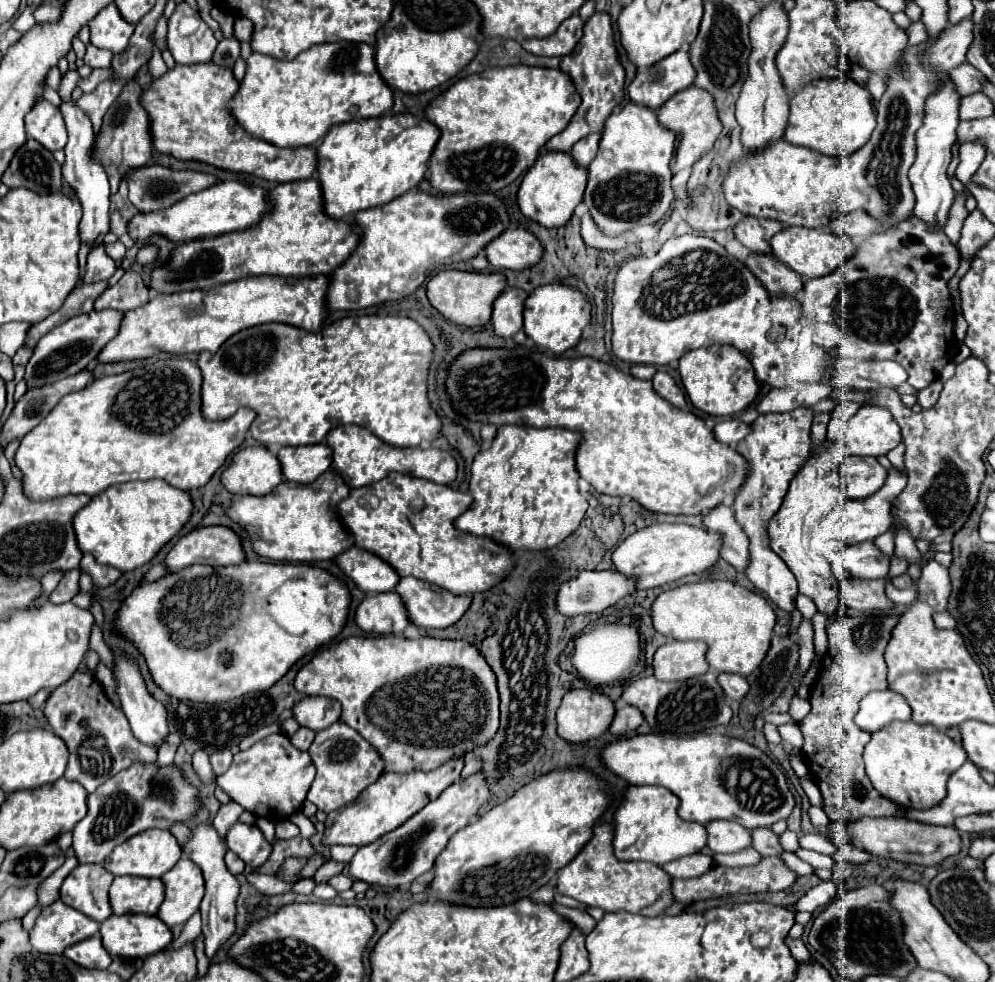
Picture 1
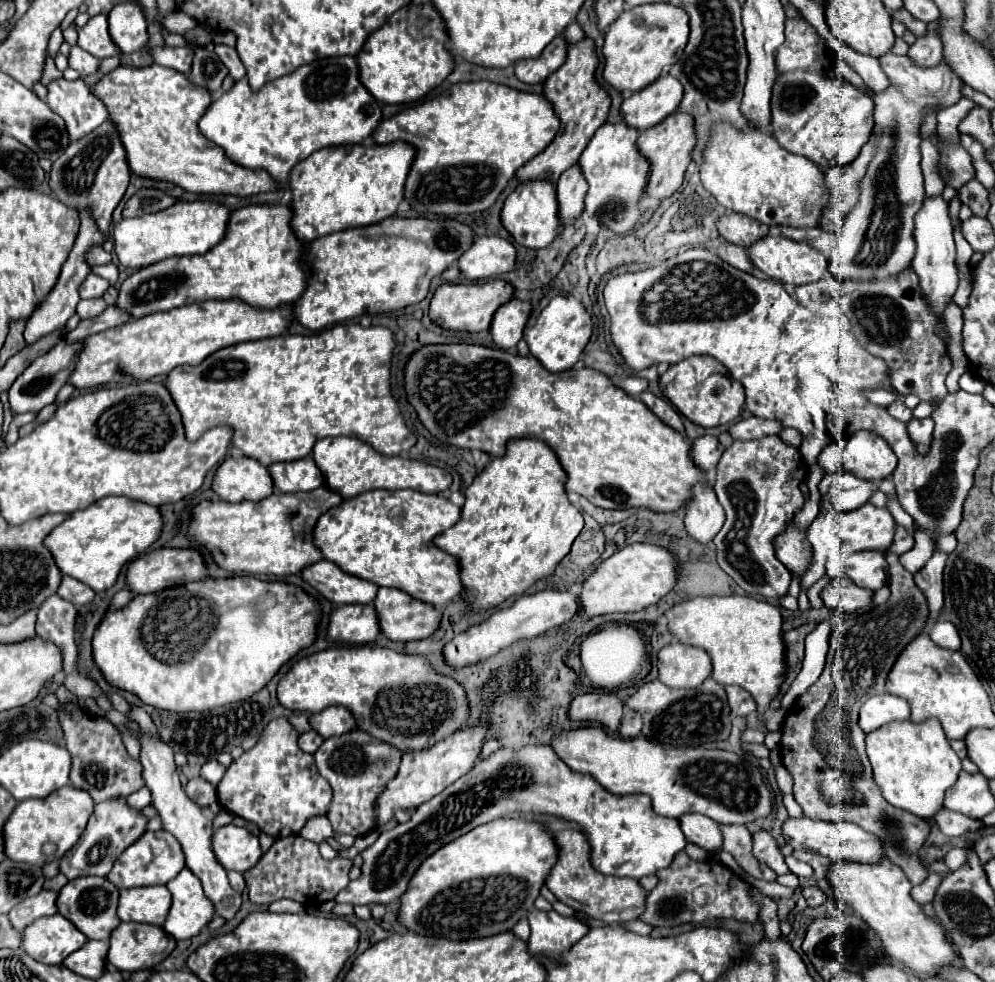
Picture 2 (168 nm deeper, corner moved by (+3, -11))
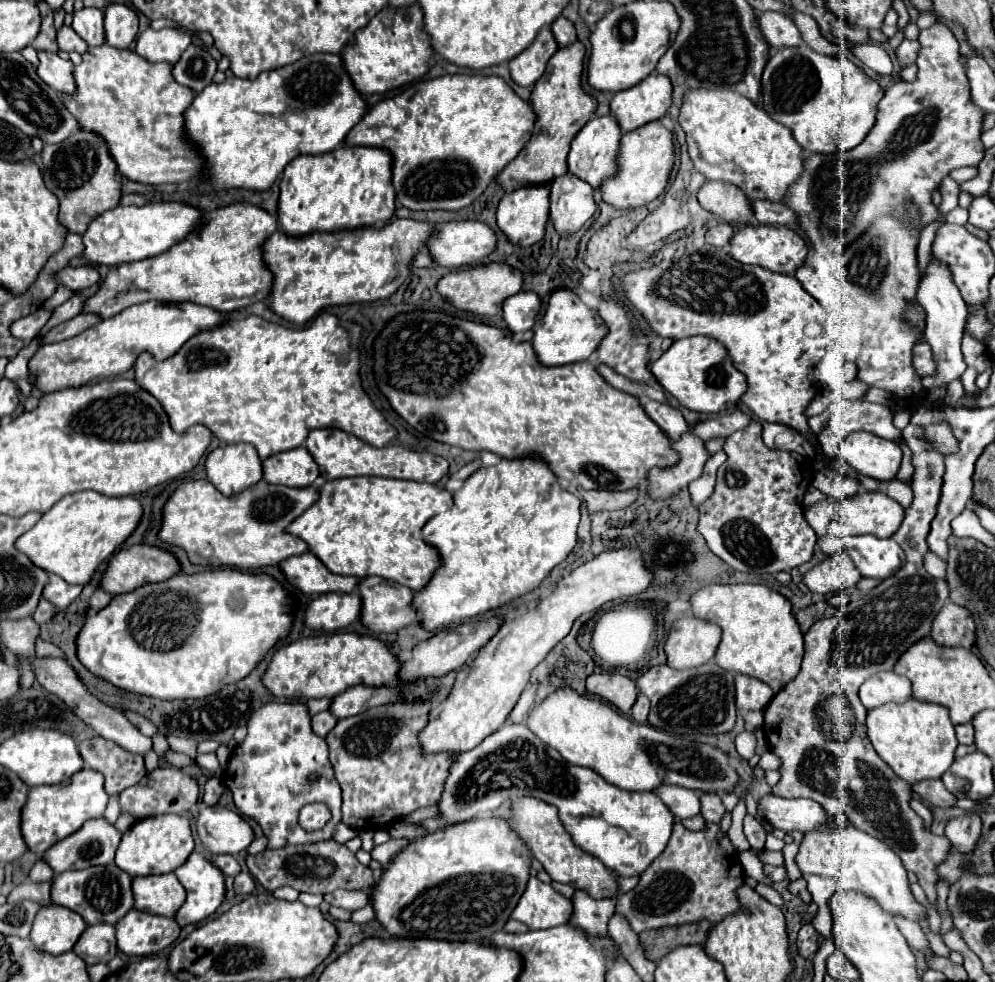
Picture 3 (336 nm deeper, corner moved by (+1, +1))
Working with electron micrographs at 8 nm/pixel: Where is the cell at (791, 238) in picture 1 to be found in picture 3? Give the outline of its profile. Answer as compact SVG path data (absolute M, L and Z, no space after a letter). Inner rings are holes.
M748 224L744 228L740 228L734 234L734 240L730 242L732 250L730 254L738 260L738 262L746 262L746 264L758 264L762 268L768 268L772 272L780 272L780 274L794 274L808 256L808 246L806 242L790 228L786 226L764 226L764 224Z

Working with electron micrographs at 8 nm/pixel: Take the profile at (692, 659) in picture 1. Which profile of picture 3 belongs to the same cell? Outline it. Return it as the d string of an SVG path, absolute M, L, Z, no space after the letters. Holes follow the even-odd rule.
M692 616L678 618L664 644L668 666L674 670L688 670L710 662L720 644L720 636L722 630L716 624Z

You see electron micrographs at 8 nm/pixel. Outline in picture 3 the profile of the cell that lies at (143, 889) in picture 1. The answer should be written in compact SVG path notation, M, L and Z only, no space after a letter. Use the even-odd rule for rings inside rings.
M170 874L136 876L132 880L134 908L160 916L174 916L184 904L184 888L178 878Z

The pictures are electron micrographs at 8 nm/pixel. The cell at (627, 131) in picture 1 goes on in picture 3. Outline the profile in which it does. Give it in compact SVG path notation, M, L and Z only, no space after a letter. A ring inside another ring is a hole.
M612 114L602 116L602 118L592 118L580 130L580 134L572 140L572 148L568 154L568 172L572 172L574 176L588 182L594 190L598 190L602 186L602 182L606 182L618 174L620 138L622 138L622 130Z

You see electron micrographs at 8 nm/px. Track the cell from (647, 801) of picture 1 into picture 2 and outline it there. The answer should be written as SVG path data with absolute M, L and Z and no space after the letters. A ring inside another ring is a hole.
M534 744L522 750L500 748L484 760L478 760L470 774L450 784L442 794L424 802L406 824L382 832L374 846L360 852L364 858L362 876L352 880L334 900L352 906L376 906L398 900L416 868L446 842L510 814L548 814L576 822L588 838L592 866L610 876L640 880L668 868L676 852L684 850L686 838L678 820L654 814L648 796L616 796L604 790L594 778L574 774L550 746Z

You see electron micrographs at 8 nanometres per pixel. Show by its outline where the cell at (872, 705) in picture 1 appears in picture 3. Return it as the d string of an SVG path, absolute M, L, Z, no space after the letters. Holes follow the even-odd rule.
M894 672L876 674L876 678L868 678L868 682L860 686L860 700L866 710L878 708L886 702L906 702L910 696L912 688L908 678Z

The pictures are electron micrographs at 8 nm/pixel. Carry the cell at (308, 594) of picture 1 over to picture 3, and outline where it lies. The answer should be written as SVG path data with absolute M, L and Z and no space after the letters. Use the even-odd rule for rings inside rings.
M150 544L122 548L110 558L100 588L114 594L114 598L104 610L88 616L76 640L78 658L92 674L128 692L146 694L160 700L206 698L222 686L246 678L276 646L276 642L290 634L294 624L294 602L288 590L276 578L268 574L246 574L232 568L200 574L178 572L178 558L164 548Z

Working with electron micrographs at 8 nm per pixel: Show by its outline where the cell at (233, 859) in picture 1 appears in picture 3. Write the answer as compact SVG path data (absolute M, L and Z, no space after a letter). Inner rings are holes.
M248 872L236 874L234 890L236 890L236 894L250 894L254 890L254 878Z

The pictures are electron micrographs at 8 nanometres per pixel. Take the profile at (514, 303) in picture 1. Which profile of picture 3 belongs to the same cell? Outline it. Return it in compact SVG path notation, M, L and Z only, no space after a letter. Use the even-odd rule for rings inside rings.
M520 290L514 296L508 296L502 304L502 318L512 334L526 332L534 326L534 318L542 306L538 294L530 290Z

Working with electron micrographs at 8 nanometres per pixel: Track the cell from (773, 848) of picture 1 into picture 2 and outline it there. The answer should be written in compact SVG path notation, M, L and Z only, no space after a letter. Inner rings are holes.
M720 826L722 830L722 850L730 852L734 860L744 868L752 878L758 880L774 880L774 872L766 866L762 866L754 856L752 856L752 834L746 830L746 826Z

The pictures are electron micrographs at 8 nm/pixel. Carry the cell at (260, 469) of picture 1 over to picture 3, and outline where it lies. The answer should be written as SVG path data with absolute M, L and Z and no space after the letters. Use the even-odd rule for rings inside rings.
M226 444L208 454L206 474L224 496L234 496L262 480L262 460L252 444Z

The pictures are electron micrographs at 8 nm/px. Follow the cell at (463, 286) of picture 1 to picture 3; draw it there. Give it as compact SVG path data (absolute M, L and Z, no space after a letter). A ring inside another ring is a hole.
M492 262L476 268L450 272L444 278L440 278L436 288L438 288L438 294L458 310L472 312L478 316L494 316L494 314L500 314L500 302L504 302L504 298L520 292L522 272L518 272L516 268L510 268L508 264Z

